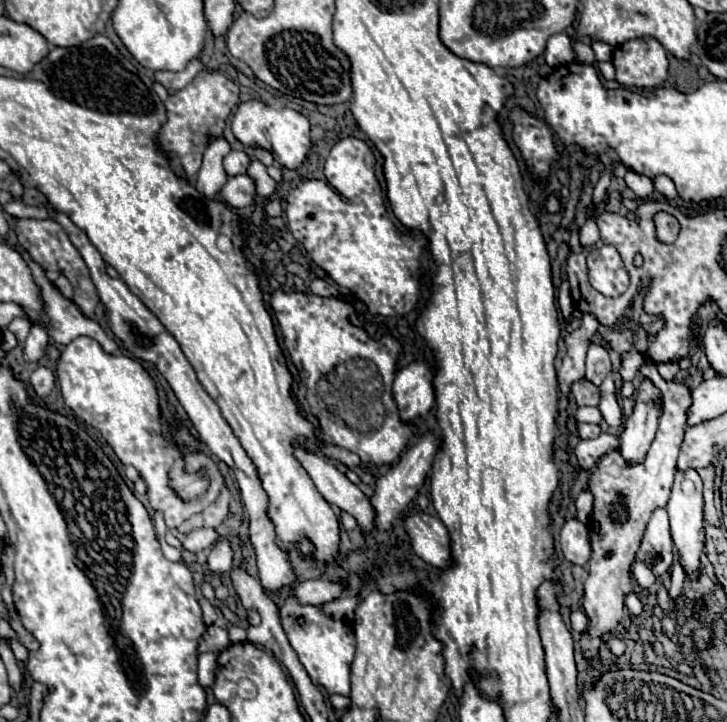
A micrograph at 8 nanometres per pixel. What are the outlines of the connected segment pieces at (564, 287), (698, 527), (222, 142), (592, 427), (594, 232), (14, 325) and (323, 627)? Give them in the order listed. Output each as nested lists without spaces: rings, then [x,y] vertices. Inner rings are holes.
[[[567,280],[562,282],[560,286],[558,304],[563,318],[569,318],[572,315],[572,312],[575,307],[573,305],[573,301],[570,294],[570,286]]]
[[[694,469],[686,471],[676,471],[674,485],[672,485],[672,495],[666,505],[668,517],[670,517],[670,531],[672,539],[678,551],[678,559],[684,567],[684,571],[690,577],[698,577],[698,565],[700,565],[700,553],[704,549],[704,529],[702,529],[702,511],[704,511],[704,501],[702,501],[702,479]]]
[[[224,137],[214,139],[214,143],[210,143],[210,147],[206,147],[202,167],[196,177],[196,189],[200,193],[204,193],[206,197],[214,197],[220,191],[220,187],[226,183],[228,175],[222,167],[222,159],[228,153],[230,153],[230,143]]]
[[[578,423],[577,431],[581,439],[595,439],[601,433],[601,429],[598,424],[587,424],[587,423]]]
[[[588,219],[584,223],[584,227],[580,229],[580,243],[582,247],[588,247],[588,245],[594,245],[598,241],[598,227],[596,227],[596,221],[594,219]]]
[[[18,317],[18,319],[14,319],[10,325],[8,325],[8,329],[16,335],[16,339],[18,339],[18,345],[24,345],[24,341],[26,341],[26,335],[30,333],[30,321],[28,319],[22,319],[22,317]]]
[[[286,597],[280,607],[282,627],[288,635],[290,645],[298,653],[302,665],[306,667],[314,685],[322,685],[328,693],[350,695],[350,663],[356,651],[356,639],[352,627],[342,621],[334,621],[326,617],[320,607],[298,605],[294,597]]]

